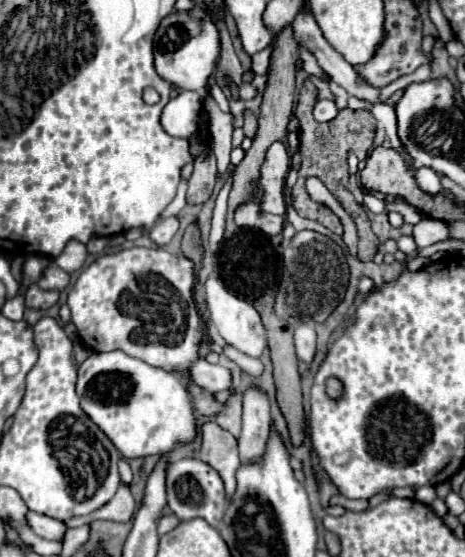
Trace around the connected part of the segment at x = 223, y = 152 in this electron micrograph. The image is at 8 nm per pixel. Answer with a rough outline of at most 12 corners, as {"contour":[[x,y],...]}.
{"contour":[[203,100],[211,114],[209,146],[219,174],[229,168],[231,132],[235,116],[225,114],[211,100]]}

